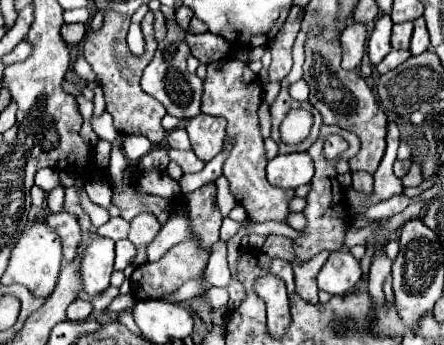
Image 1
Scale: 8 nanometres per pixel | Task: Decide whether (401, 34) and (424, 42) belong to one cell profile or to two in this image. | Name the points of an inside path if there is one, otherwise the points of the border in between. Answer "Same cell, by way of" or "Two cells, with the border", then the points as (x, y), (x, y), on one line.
Two cells, with the border (409, 50), (412, 33), (414, 30), (413, 22)

